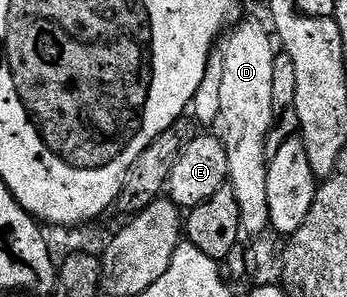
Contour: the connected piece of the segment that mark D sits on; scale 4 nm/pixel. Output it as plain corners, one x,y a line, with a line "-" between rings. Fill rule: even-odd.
243,20
225,38
227,41
224,46
224,79
220,86
220,111
222,112
220,125
226,128
224,144
230,172
228,185
234,190
236,203
240,203
242,232
246,235
267,232
270,229
266,137
270,133
270,128
274,126
272,63
276,52
276,41
271,30
267,29
258,21

